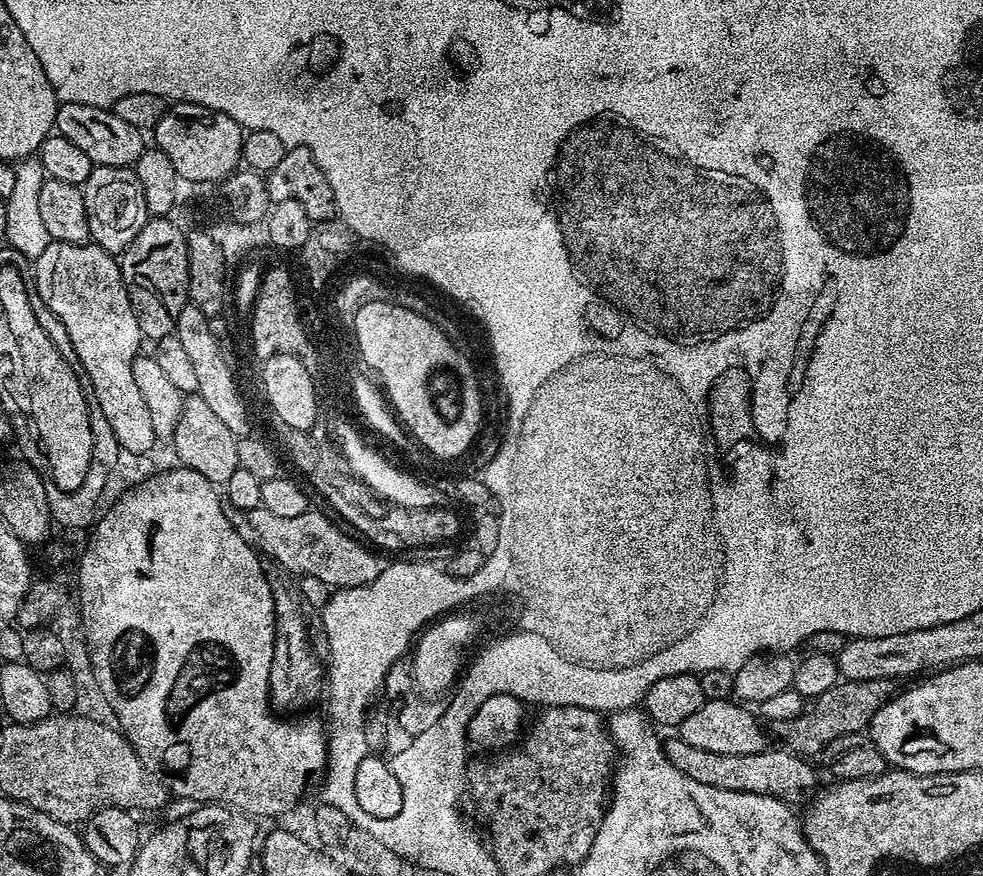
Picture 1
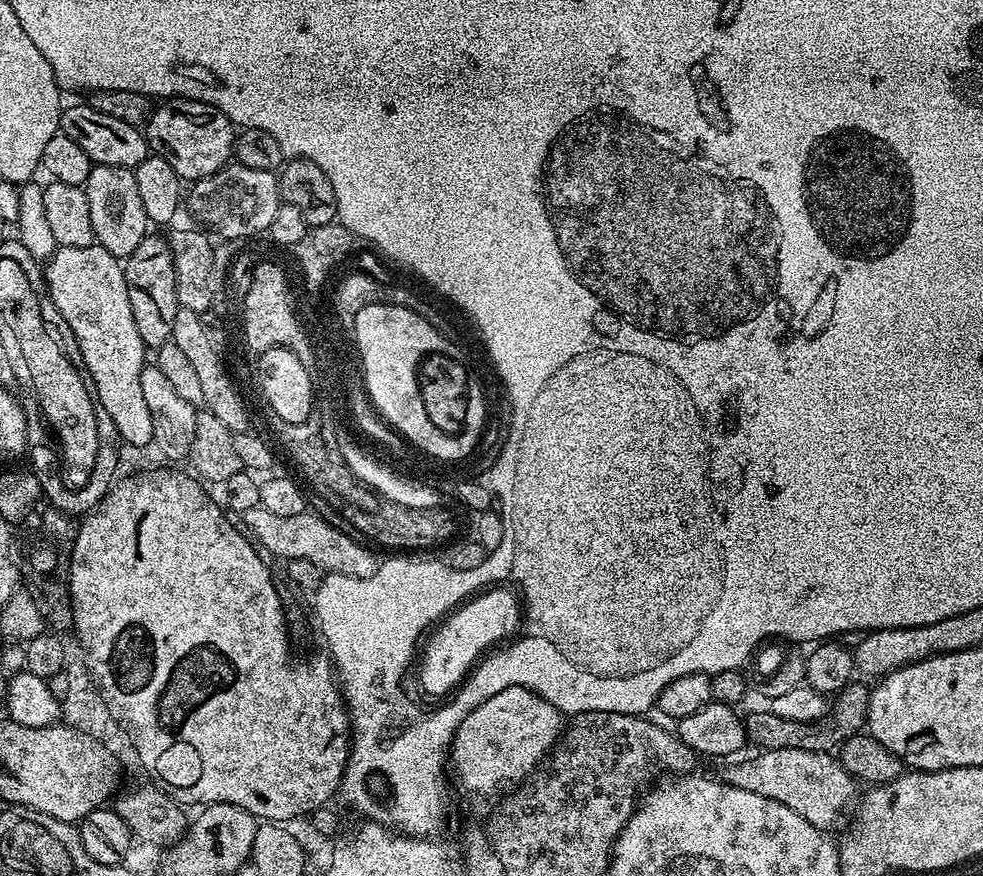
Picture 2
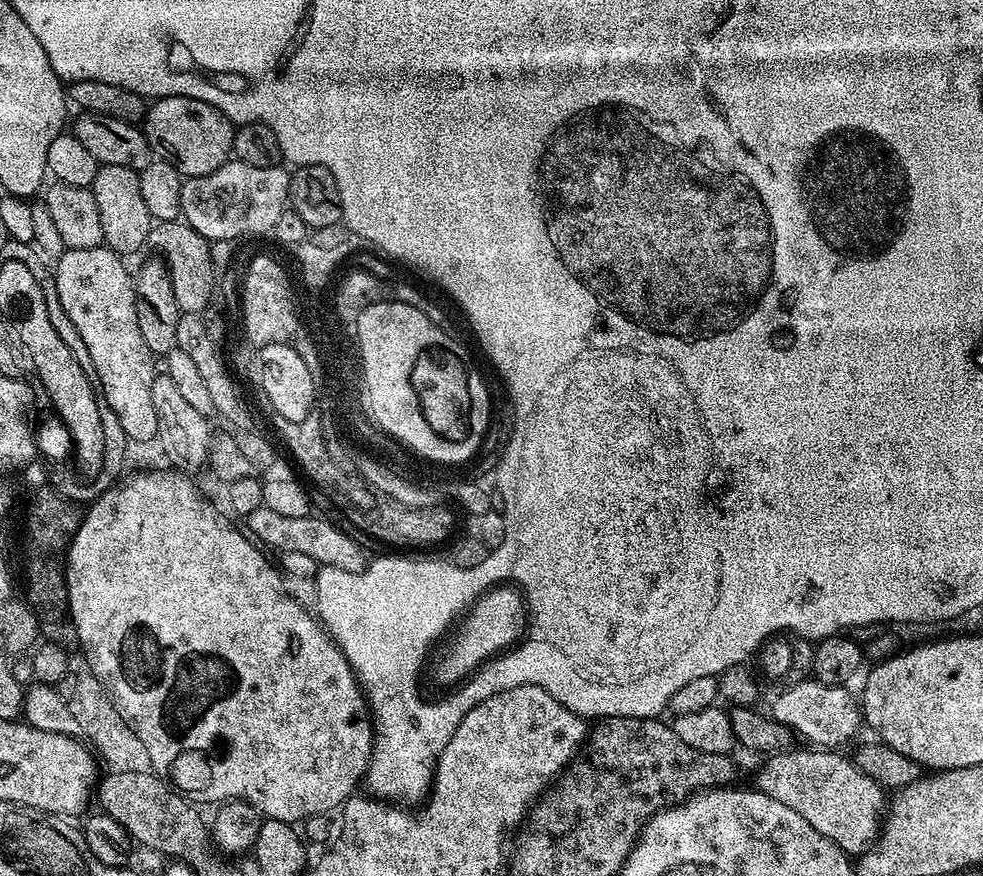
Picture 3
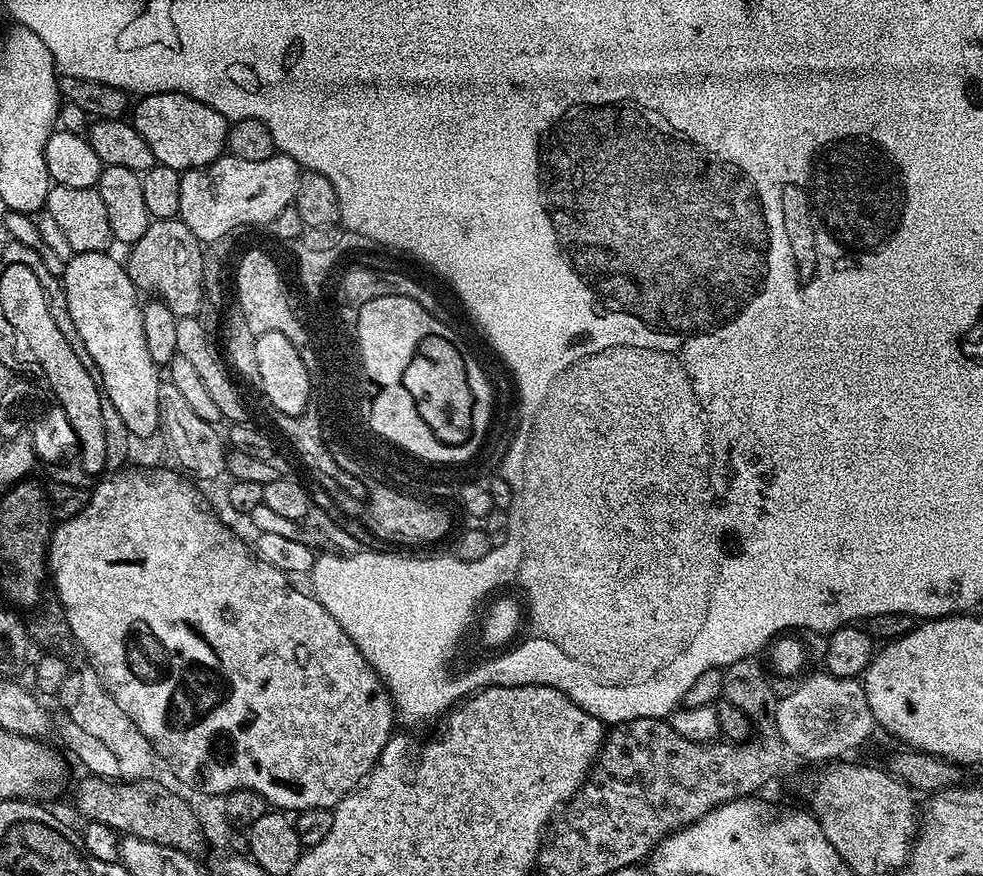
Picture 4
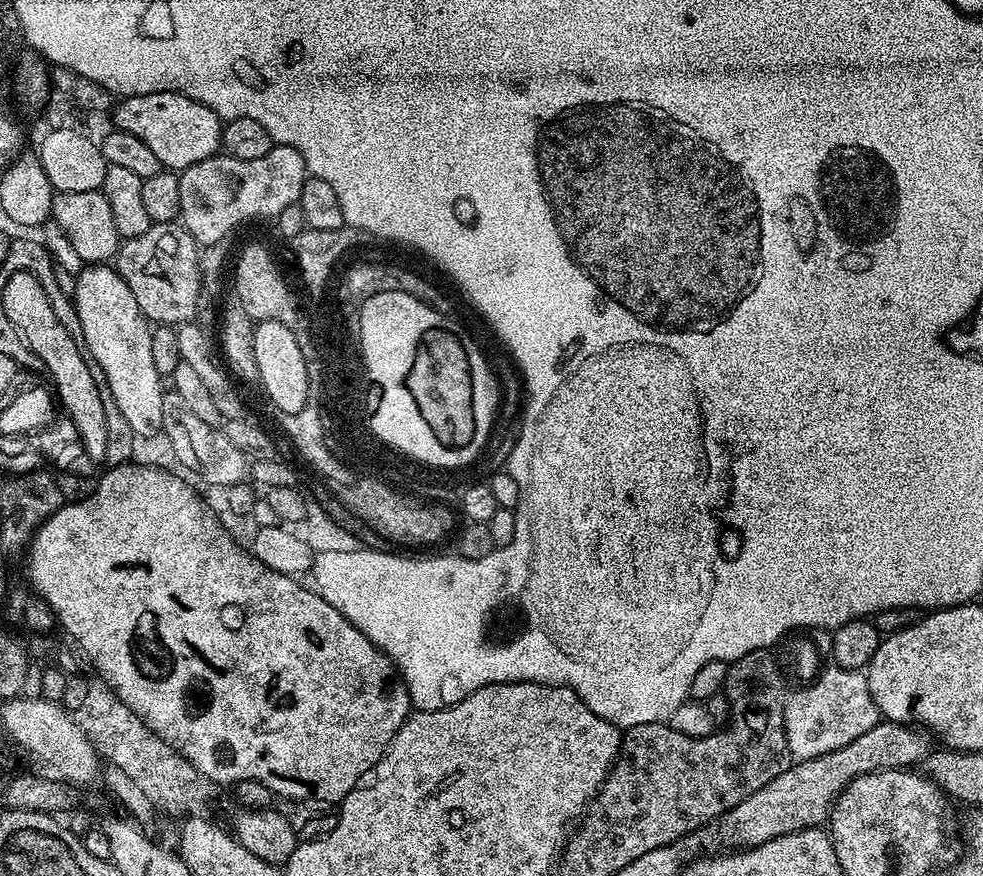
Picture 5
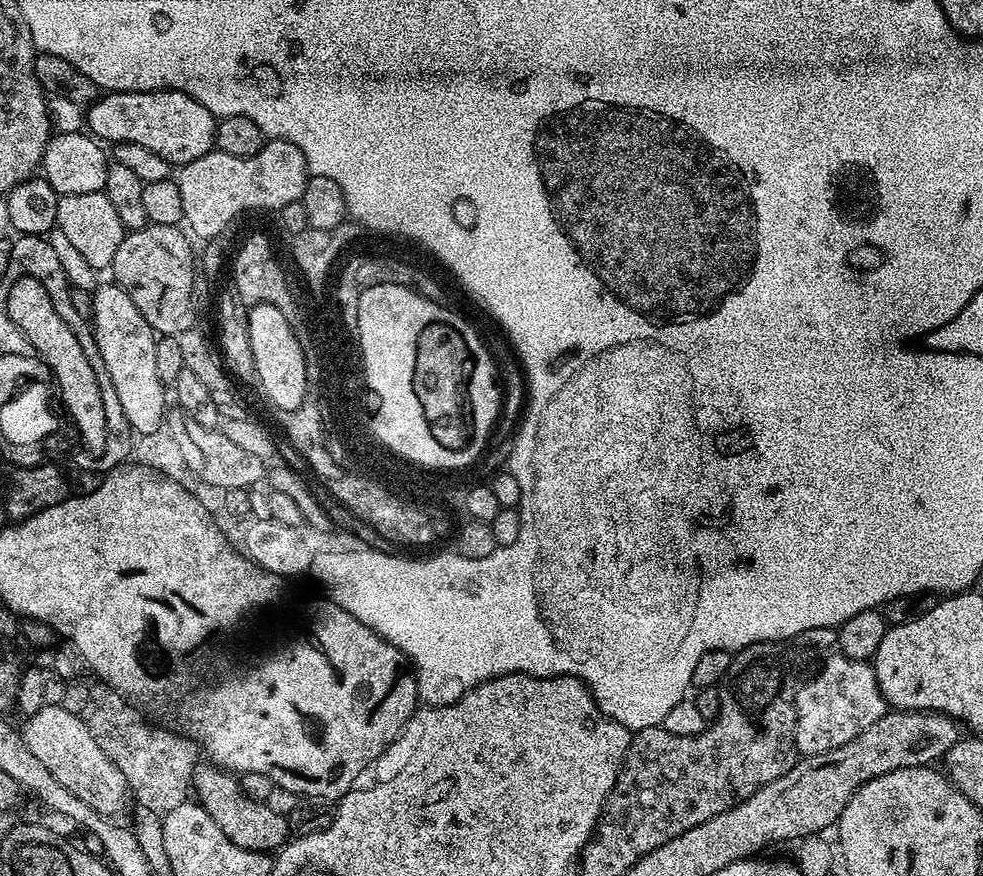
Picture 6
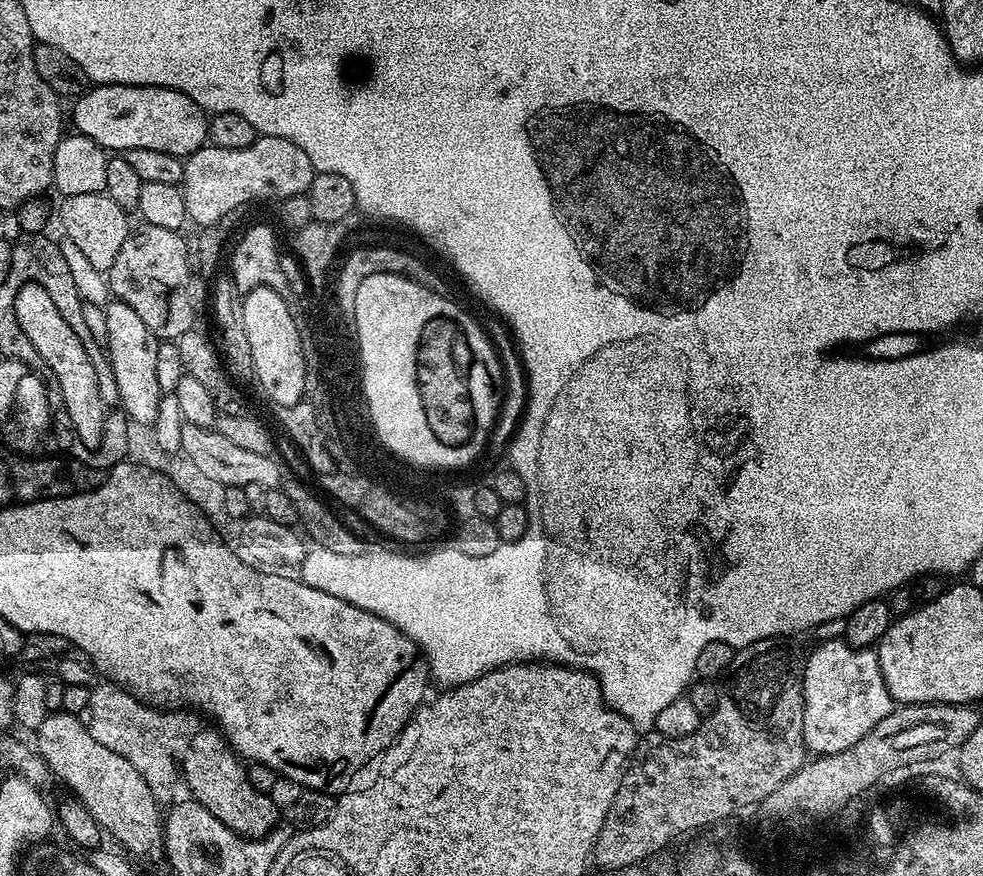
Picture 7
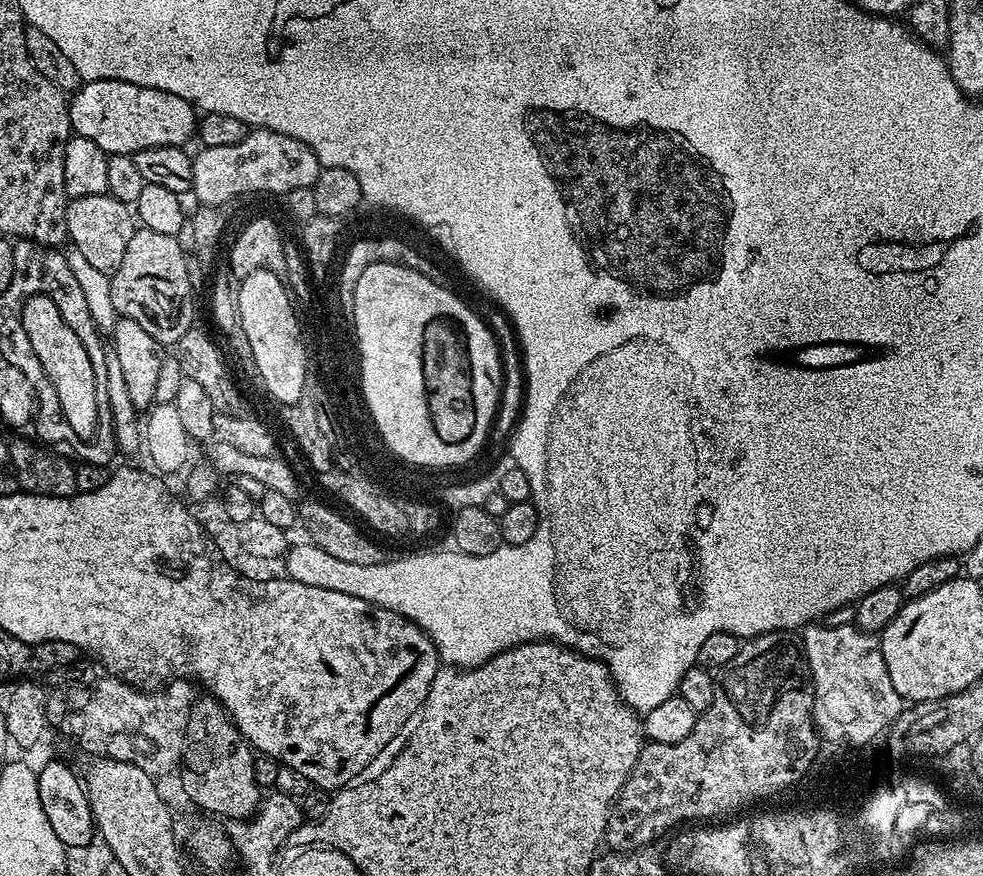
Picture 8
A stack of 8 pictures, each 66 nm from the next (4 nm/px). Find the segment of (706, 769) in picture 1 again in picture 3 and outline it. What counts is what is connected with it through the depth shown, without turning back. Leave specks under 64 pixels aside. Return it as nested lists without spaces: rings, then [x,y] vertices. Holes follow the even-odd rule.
[[[800,746],[795,750],[783,751],[779,754],[769,755],[760,773],[756,776],[755,791],[774,798],[774,802],[782,802],[782,806],[790,806],[794,814],[802,814],[818,834],[830,838],[849,857],[856,858],[868,851],[876,843],[882,827],[882,817],[886,812],[886,792],[874,778],[862,774],[858,770],[855,759],[843,756],[840,750],[817,750],[812,746]]]

